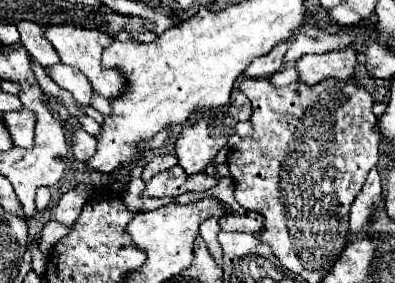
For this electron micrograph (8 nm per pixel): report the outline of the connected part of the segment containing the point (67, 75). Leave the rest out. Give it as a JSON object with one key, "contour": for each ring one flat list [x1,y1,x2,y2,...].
{"contour":[[59,62,49,70,49,76,53,78,55,84,59,84,61,88,69,90,73,94,73,98,81,104,81,106,91,106,91,100,93,100,93,92,91,90,85,90,85,88,91,88,89,80,75,68]]}

